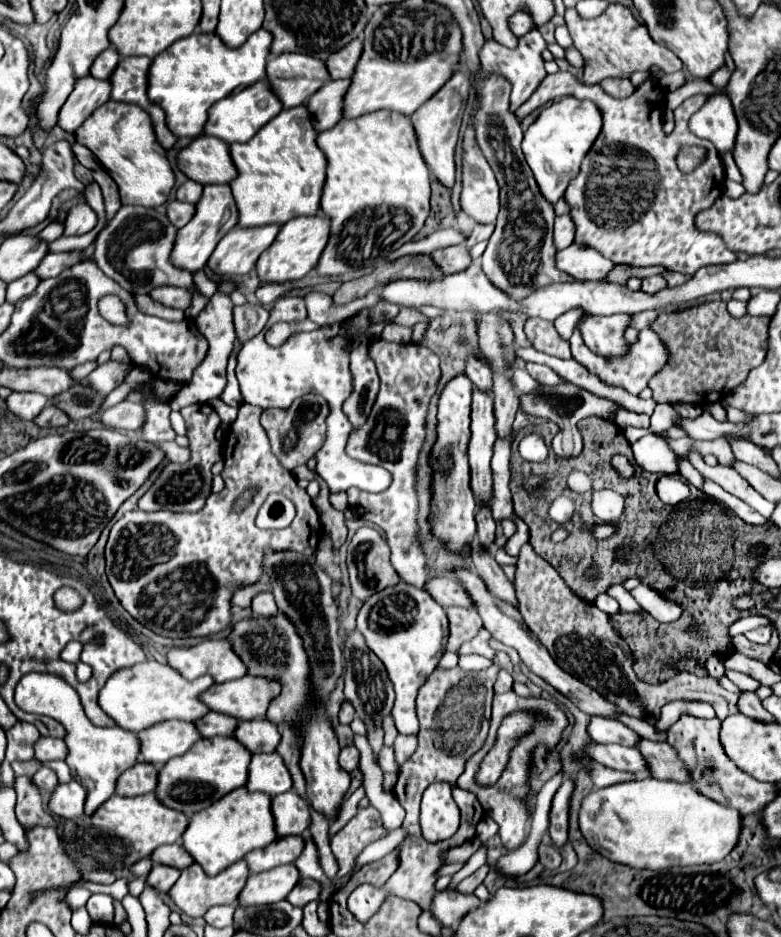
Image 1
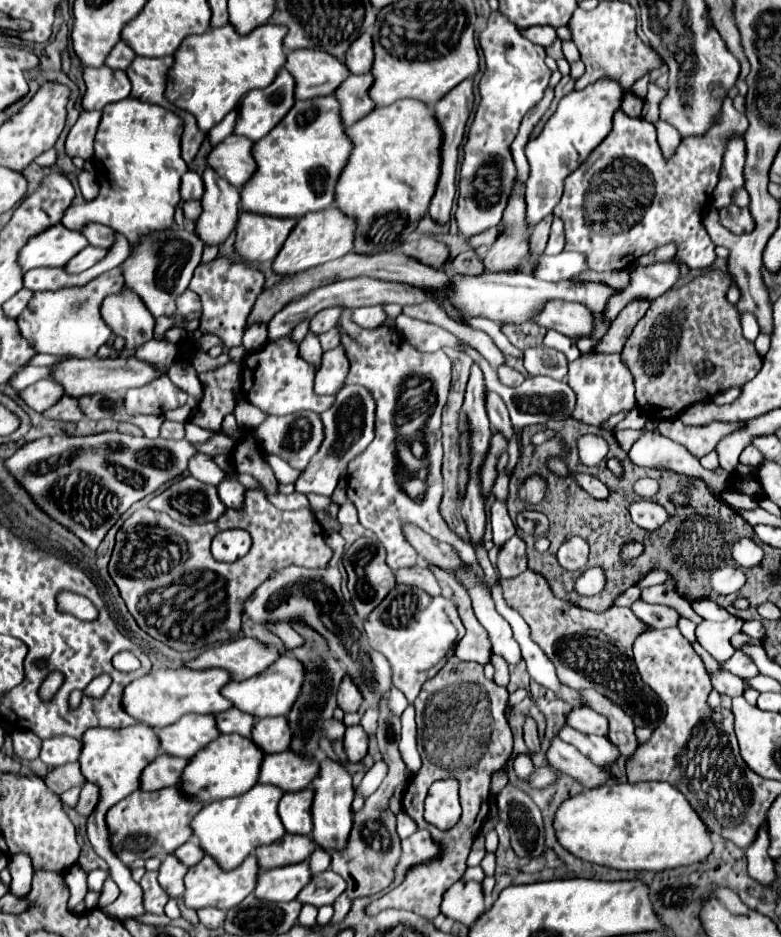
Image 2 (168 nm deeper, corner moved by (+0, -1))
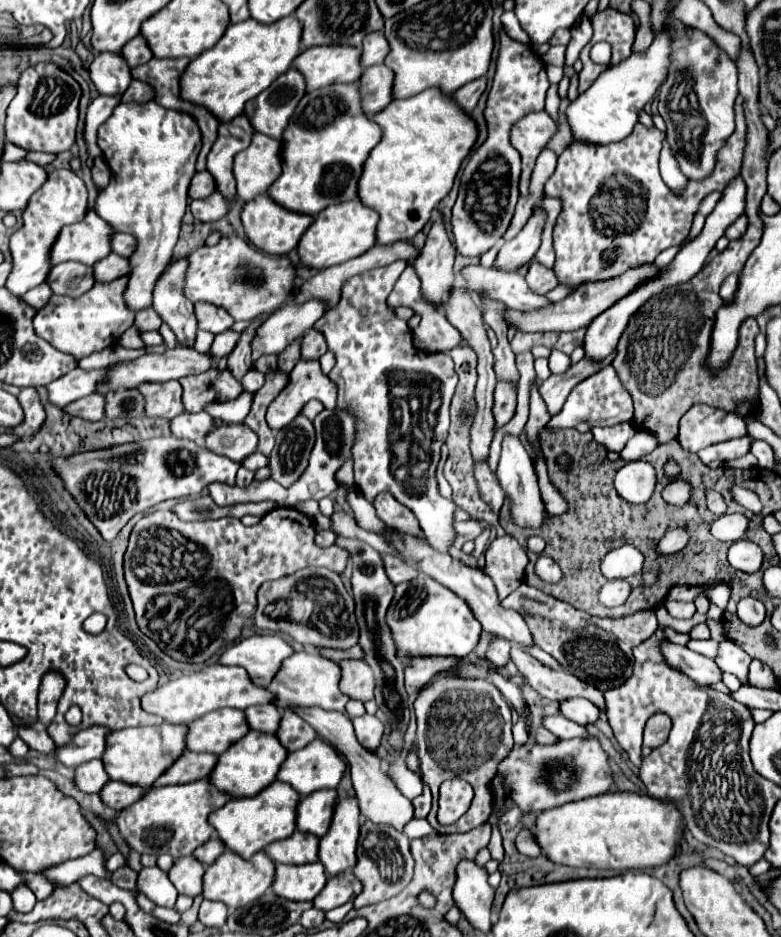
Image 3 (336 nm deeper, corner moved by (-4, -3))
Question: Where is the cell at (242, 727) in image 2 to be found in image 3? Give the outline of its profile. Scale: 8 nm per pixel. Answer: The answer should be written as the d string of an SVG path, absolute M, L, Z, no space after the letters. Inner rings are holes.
M276 705L268 707L248 707L246 709L246 719L250 723L250 729L264 731L264 733L276 733L280 727L280 711Z

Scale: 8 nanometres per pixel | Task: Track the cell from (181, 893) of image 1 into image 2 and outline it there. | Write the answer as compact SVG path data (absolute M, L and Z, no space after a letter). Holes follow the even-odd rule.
M206 855L198 865L190 867L188 873L186 873L186 877L184 877L184 887L186 887L186 891L184 891L184 895L182 895L184 905L186 905L188 909L194 909L194 911L204 909L204 907L216 907L216 909L222 909L222 911L232 909L232 907L236 907L246 895L250 895L250 893L254 891L254 887L256 887L256 877L258 877L258 869L260 869L260 867L258 867L254 855L252 855L252 857L246 857L246 859L244 859L236 869L232 869L232 871L222 871L222 869L212 861L212 857Z

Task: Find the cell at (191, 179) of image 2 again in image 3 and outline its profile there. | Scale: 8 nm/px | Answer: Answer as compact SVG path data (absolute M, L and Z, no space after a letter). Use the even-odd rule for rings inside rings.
M200 171L192 177L188 195L190 195L190 199L204 199L204 197L210 197L214 191L216 191L214 177L208 171Z

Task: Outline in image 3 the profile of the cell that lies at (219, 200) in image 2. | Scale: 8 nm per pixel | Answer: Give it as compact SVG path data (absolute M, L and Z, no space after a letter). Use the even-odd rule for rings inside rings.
M238 115L228 123L220 123L218 139L208 155L208 171L216 179L216 187L222 195L236 195L236 179L232 175L232 163L238 151L252 143L254 127L246 115Z

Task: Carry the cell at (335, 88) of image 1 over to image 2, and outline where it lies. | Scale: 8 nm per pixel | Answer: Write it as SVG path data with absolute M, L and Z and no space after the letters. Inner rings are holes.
M350 75L336 91L334 97L340 103L340 117L344 127L354 125L358 119L368 115L374 105L368 97L368 89L372 85L372 75Z

